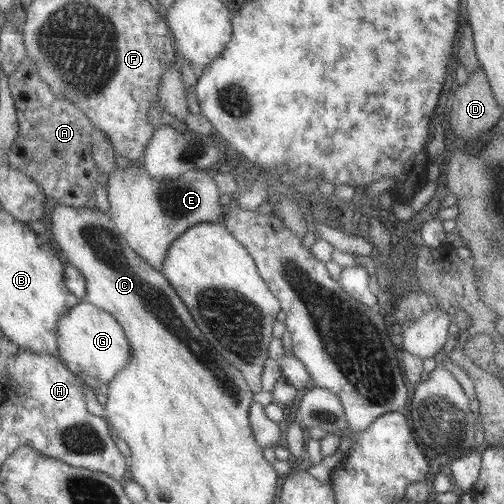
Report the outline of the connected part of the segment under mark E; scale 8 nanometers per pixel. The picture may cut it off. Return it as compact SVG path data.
M142 162L131 163L126 169L121 167L115 169L108 177L107 185L111 203L111 212L109 213L118 225L119 230L124 234L131 248L145 257L148 264L154 266L155 269L159 269L160 272L175 239L178 239L196 224L219 221L217 218L220 218L223 210L227 208L221 205L222 192L218 181L206 169L193 169L177 177L169 177L163 180L151 177L151 173L142 165Z

